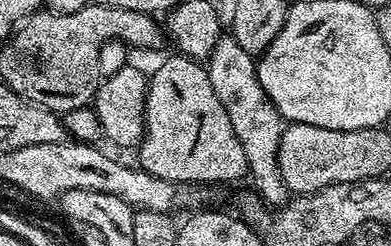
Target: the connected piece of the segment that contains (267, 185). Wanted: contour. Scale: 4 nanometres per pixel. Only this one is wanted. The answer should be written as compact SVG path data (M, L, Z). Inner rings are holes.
M223 36L206 59L205 65L213 84L213 92L217 92L217 100L221 100L225 112L229 112L229 124L233 124L233 132L237 132L237 140L241 140L241 152L245 152L247 161L247 174L255 181L254 191L268 207L283 206L289 200L289 191L281 176L277 152L285 119L279 115L262 87L256 59L245 52L245 48L241 48L235 38Z

